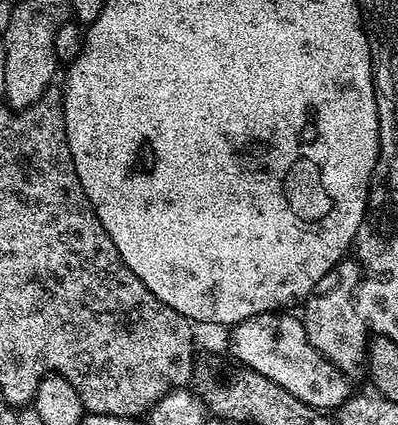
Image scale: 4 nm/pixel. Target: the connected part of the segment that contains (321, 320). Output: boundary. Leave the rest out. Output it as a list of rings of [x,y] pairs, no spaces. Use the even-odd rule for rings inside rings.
[[[334,287],[331,291],[315,293],[305,300],[301,308],[300,318],[308,341],[319,353],[342,370],[347,377],[354,377],[358,370],[363,369],[367,358],[368,328],[354,305],[354,296],[342,287]]]

